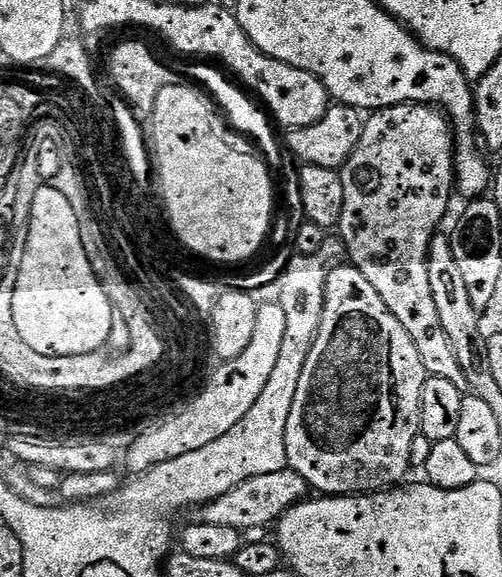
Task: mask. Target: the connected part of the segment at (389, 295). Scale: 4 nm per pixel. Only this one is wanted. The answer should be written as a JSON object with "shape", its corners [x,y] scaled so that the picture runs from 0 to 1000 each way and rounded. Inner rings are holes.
{"shape":[[[827,180],[819,184],[779,184],[767,191],[735,196],[725,215],[721,243],[713,243],[713,256],[705,260],[697,277],[677,295],[677,303],[681,305],[681,333],[689,333],[689,347],[681,347],[681,381],[673,393],[673,407],[677,406],[687,430],[693,432],[691,452],[709,461],[713,471],[721,471],[721,478],[729,478],[729,485],[737,485],[745,506],[753,506],[753,513],[761,513],[761,527],[769,534],[777,534],[785,555],[793,555],[793,562],[801,562],[801,568],[809,568],[809,582],[817,582],[817,589],[825,589],[825,603],[833,603],[833,619],[841,624],[847,650],[873,659],[896,659],[896,666],[918,672],[928,671],[928,653],[922,652],[920,638],[914,636],[912,624],[906,620],[904,603],[898,601],[888,574],[880,568],[880,560],[873,551],[873,536],[865,527],[865,515],[857,499],[857,471],[853,470],[853,440],[859,437],[861,412],[873,406],[878,397],[875,392],[882,388],[884,376],[892,371],[892,355],[900,350],[900,336],[904,343],[908,319],[904,227],[890,196],[859,180],[849,184]]]}

